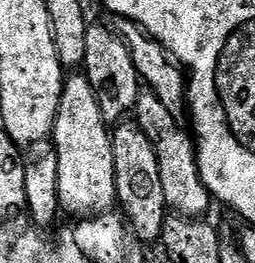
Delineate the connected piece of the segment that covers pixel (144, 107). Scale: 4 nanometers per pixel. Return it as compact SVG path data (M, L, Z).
M154 91L140 92L133 119L139 124L141 131L149 135L149 143L153 143L153 151L157 151L157 163L161 163L161 184L165 190L168 210L180 217L206 218L211 205L213 206L213 198L201 177L199 150L194 136L182 129L181 121L173 117Z

